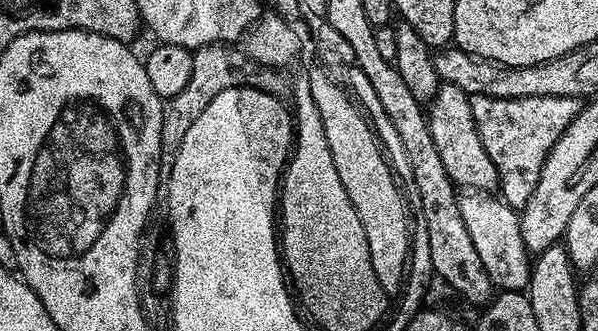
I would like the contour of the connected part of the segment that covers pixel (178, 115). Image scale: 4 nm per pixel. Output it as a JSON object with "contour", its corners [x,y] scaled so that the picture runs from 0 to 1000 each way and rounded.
{"contour":[[[358,133],[339,139],[334,151],[323,154],[323,205],[319,211],[319,242],[313,242],[313,266],[299,278],[299,290],[274,299],[269,335],[274,353],[273,456],[276,486],[288,480],[288,465],[296,462],[299,444],[306,438],[306,423],[313,411],[314,393],[323,384],[326,363],[333,363],[333,347],[366,278],[380,278],[380,266],[395,260],[418,260],[428,272],[438,272],[441,284],[450,284],[455,296],[475,299],[477,236],[468,208],[455,199],[438,199],[425,175],[416,172],[408,148],[390,151],[383,133]]]}

